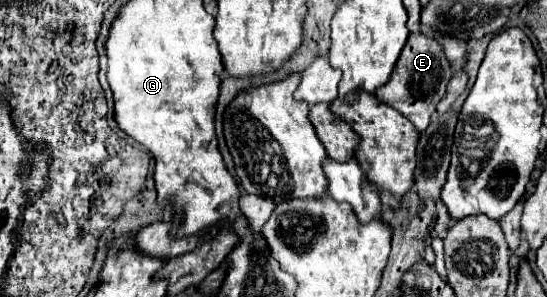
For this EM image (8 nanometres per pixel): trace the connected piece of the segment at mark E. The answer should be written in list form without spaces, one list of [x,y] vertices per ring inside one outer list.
[[[414,33],[408,37],[388,83],[376,89],[376,97],[392,105],[396,111],[400,111],[406,119],[412,121],[418,133],[422,133],[430,123],[430,115],[436,111],[436,105],[446,93],[450,77],[452,77],[452,67],[442,51],[442,45],[426,33]]]

